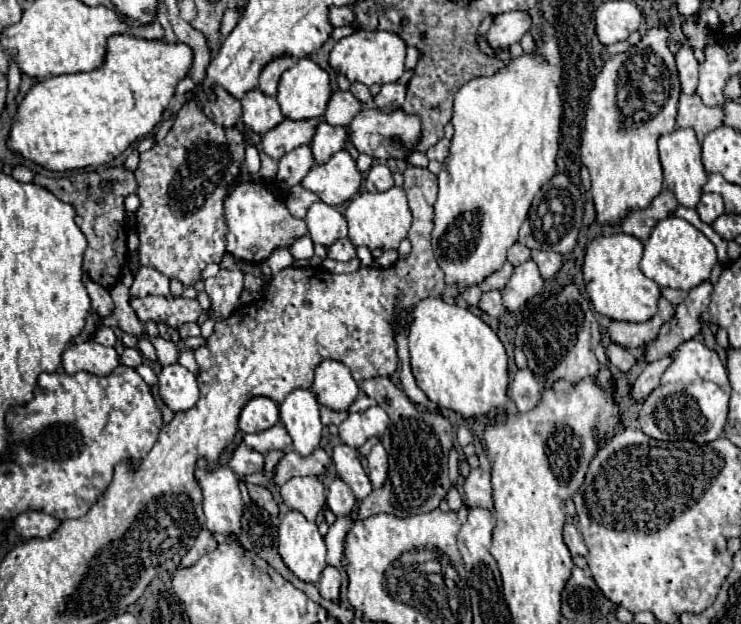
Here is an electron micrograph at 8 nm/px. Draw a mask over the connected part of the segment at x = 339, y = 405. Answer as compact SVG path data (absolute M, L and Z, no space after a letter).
M324 360L316 368L312 388L318 404L334 412L344 412L358 396L358 384L354 382L350 370L336 360Z

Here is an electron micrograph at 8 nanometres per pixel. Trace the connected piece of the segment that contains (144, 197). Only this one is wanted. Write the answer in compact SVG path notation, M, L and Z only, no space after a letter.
M188 100L180 108L170 132L160 142L156 142L152 150L140 154L140 164L134 172L138 180L136 194L140 198L136 220L138 220L142 266L152 266L162 274L166 274L168 278L176 278L182 284L192 286L210 262L220 264L222 256L226 254L226 230L228 230L222 204L228 194L228 186L240 174L240 166L244 162L244 150L246 150L244 136L236 128L224 128L212 122L200 110L196 100Z

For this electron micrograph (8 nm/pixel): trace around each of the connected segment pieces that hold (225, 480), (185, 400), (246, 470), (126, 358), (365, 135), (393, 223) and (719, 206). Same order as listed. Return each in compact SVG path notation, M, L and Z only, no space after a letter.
M198 462L196 480L204 494L204 514L210 532L234 534L242 530L242 492L238 488L238 476L224 466L208 470L204 462Z
M180 364L166 366L158 374L158 392L172 412L190 410L198 400L196 376Z
M240 444L236 448L236 452L230 458L230 468L238 474L238 476L250 476L254 472L262 472L264 468L264 456L246 448L244 444Z
M126 348L120 356L120 362L124 366L130 366L130 368L138 368L142 364L142 354L138 348Z
M362 108L354 120L348 124L348 142L362 154L368 154L370 158L388 160L388 158L400 158L412 154L414 144L420 138L420 120L418 116L410 116L402 110L396 110L392 114L384 114L378 108Z
M390 188L388 192L382 194L356 194L344 210L344 218L348 222L348 238L350 242L360 248L366 246L370 250L374 248L384 248L384 250L396 250L400 240L408 236L410 224L412 224L412 214L408 208L408 200L402 188Z
M702 194L700 202L696 204L696 212L702 222L712 224L718 216L724 214L724 202L720 194Z

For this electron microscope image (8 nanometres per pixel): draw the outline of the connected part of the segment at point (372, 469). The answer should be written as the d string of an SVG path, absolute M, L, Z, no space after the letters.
M378 442L368 454L368 478L374 488L380 488L388 474L388 454L384 446Z

